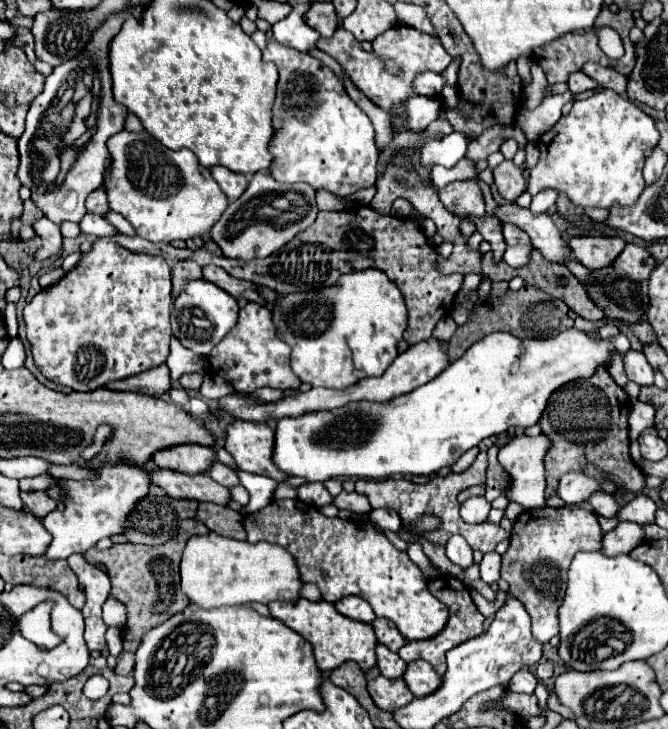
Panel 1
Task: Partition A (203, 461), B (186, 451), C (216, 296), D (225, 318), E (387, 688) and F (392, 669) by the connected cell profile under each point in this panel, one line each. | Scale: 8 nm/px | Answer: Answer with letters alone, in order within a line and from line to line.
A B
C D
E
F

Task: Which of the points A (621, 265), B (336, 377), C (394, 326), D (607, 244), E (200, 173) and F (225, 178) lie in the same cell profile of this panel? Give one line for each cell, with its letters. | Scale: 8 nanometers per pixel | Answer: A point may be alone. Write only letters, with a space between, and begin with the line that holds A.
A
B C
D
E
F

